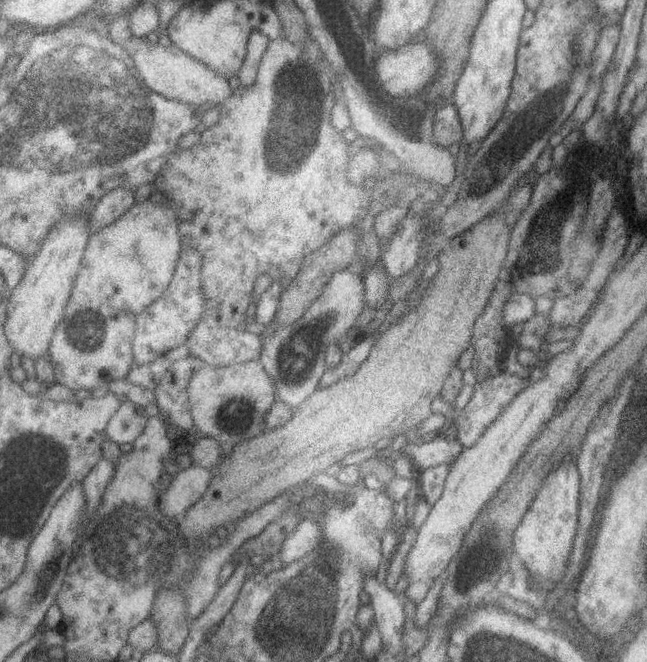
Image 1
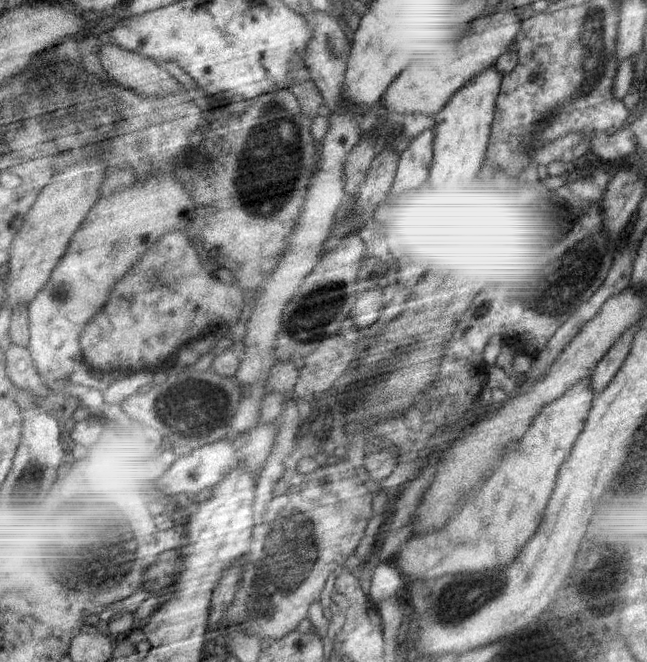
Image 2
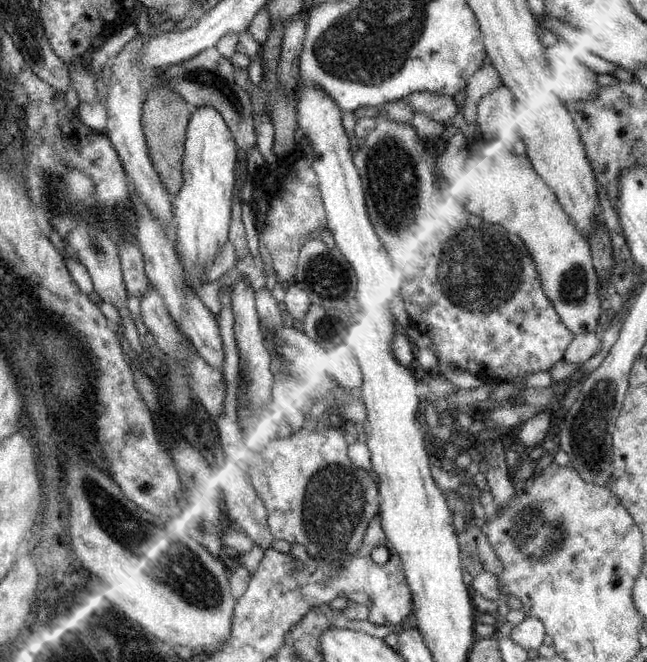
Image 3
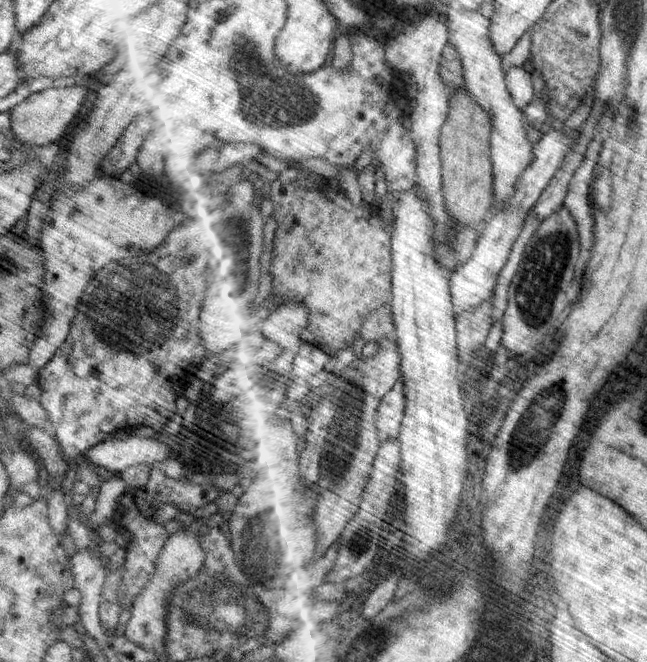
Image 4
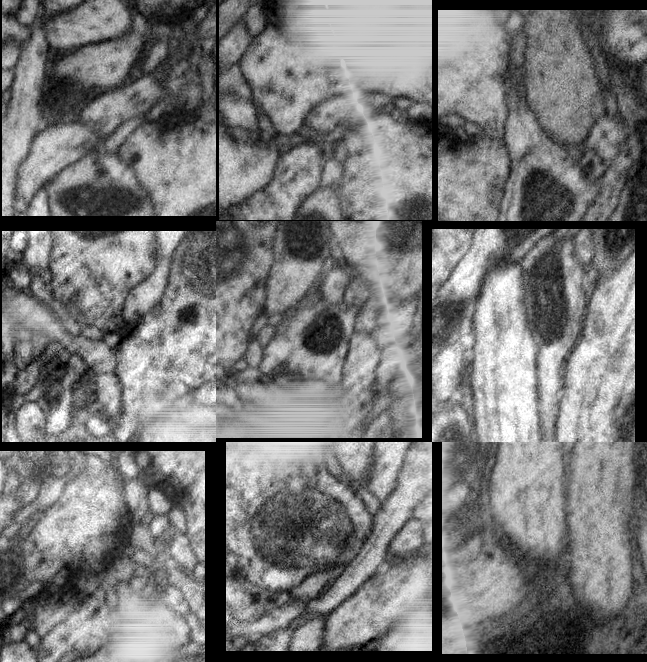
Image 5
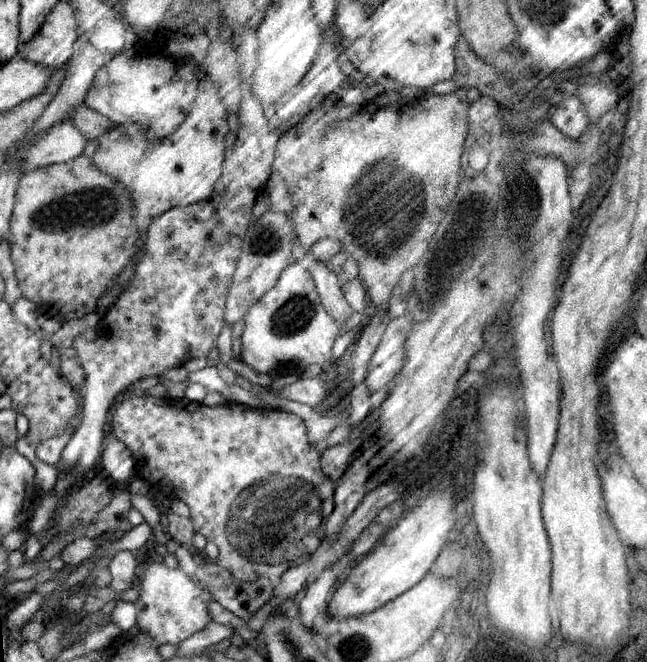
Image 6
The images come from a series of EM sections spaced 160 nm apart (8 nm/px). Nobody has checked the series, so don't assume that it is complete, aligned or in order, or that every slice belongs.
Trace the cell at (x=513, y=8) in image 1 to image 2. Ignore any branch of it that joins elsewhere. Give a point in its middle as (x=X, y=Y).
(x=461, y=133)

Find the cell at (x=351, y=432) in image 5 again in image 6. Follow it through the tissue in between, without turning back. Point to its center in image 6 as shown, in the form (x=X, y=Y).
(x=327, y=286)

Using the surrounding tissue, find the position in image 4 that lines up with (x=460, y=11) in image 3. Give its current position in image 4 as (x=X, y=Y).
(x=181, y=51)

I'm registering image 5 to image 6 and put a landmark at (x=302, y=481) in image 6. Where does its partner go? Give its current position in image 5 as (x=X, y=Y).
(x=325, y=492)

